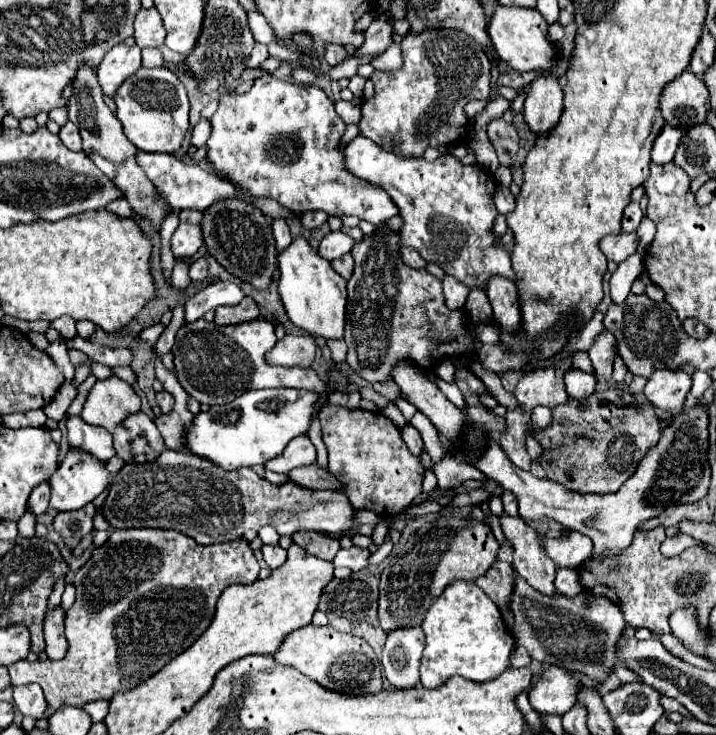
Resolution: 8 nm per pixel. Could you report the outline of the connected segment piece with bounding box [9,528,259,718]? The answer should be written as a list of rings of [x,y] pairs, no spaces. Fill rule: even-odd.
[[[139,528],[139,530],[115,530],[109,540],[101,546],[95,548],[93,556],[87,560],[85,566],[79,568],[79,572],[75,574],[75,588],[77,588],[77,598],[75,604],[65,612],[65,636],[69,642],[69,650],[67,656],[59,662],[15,662],[9,666],[9,676],[13,684],[29,684],[29,682],[37,682],[43,692],[45,692],[45,700],[47,700],[47,712],[45,718],[49,718],[57,708],[61,706],[77,706],[83,708],[89,702],[95,700],[111,700],[115,692],[123,692],[123,690],[133,690],[135,686],[139,686],[141,682],[145,682],[147,678],[151,678],[153,674],[157,674],[165,664],[169,664],[175,656],[179,656],[183,650],[187,650],[211,624],[213,614],[215,614],[215,602],[221,596],[221,592],[231,586],[231,584],[251,584],[255,582],[259,576],[259,562],[249,546],[247,540],[229,540],[225,544],[209,544],[209,546],[201,546],[197,544],[193,538],[177,532],[177,530],[161,530],[161,528]]]

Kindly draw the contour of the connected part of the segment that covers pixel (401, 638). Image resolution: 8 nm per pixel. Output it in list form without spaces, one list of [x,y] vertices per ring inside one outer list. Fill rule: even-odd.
[[[397,628],[387,634],[383,648],[383,670],[393,688],[419,686],[419,658],[425,648],[421,628]]]

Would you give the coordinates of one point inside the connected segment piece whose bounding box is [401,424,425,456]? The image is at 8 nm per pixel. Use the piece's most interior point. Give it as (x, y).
(410, 435)

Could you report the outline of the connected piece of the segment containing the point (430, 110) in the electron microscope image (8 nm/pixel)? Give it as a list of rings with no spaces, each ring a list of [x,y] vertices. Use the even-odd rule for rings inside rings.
[[[433,28],[421,34],[409,32],[401,42],[403,52],[403,68],[395,72],[375,70],[371,74],[371,82],[375,86],[375,96],[363,102],[363,118],[359,122],[361,134],[369,140],[377,142],[383,150],[393,154],[411,154],[421,156],[425,148],[439,148],[457,142],[463,138],[469,128],[469,120],[463,114],[463,106],[471,100],[487,100],[491,96],[491,64],[487,54],[483,54],[481,44],[477,44],[471,36],[461,30]]]

